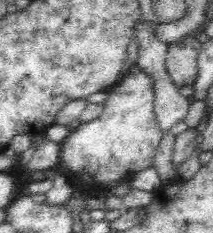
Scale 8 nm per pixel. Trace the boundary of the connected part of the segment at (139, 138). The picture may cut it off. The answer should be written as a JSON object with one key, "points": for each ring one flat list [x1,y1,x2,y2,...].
{"points":[[136,64,127,67,123,76,107,90,109,94,103,103,103,115,82,123,60,143,57,166,73,181,78,192,87,194,87,198,102,194,111,182,128,180,134,173,153,165,162,140,153,111,155,95,151,79]]}

